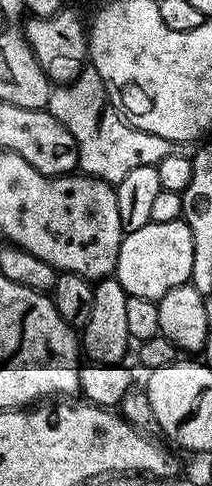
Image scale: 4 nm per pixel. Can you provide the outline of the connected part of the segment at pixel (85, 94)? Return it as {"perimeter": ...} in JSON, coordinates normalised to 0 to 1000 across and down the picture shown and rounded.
{"perimeter":[[[392,134],[344,163],[250,183],[226,224],[358,288],[363,348],[420,364],[467,366],[476,374],[547,379],[585,370],[623,346],[741,342],[774,321],[825,315],[825,294],[774,288],[774,280],[717,280],[717,272],[642,263],[538,224],[434,134]]]}

